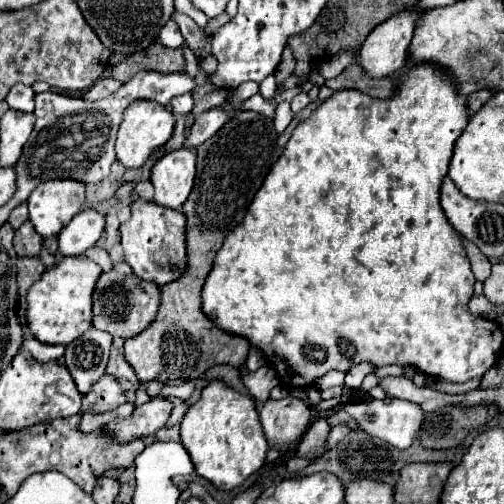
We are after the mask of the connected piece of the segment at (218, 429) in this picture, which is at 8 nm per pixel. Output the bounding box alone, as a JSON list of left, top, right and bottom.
[181,380,269,492]

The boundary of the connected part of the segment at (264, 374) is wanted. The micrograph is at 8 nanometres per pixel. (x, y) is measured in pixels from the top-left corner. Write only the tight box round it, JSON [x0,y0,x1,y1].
[241,364,279,404]

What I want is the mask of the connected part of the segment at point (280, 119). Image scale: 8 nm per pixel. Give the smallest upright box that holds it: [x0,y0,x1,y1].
[273,102,293,132]

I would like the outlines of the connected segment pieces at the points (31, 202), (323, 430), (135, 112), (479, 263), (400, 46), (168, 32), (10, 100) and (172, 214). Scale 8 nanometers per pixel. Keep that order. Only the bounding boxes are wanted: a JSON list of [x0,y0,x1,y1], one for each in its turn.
[[27,180,85,238],[297,418,329,458],[115,100,175,168],[461,238,492,282],[359,10,421,78],[159,20,185,48],[5,84,35,112],[121,200,187,284]]

